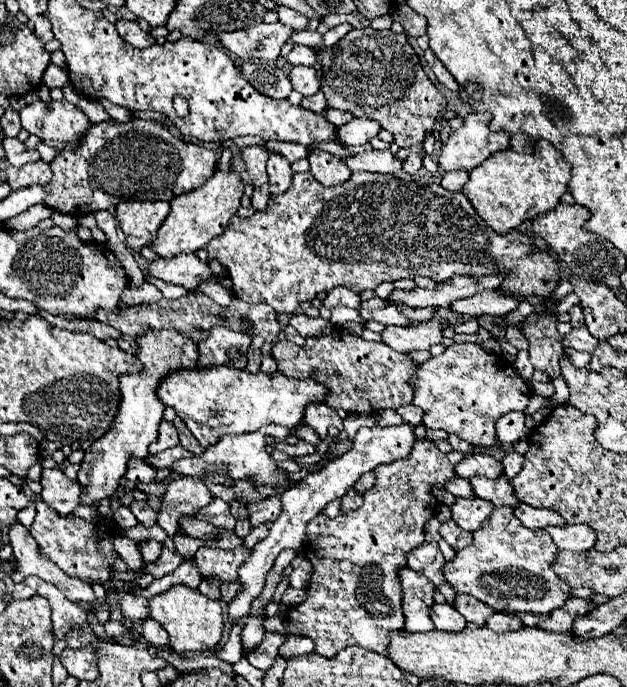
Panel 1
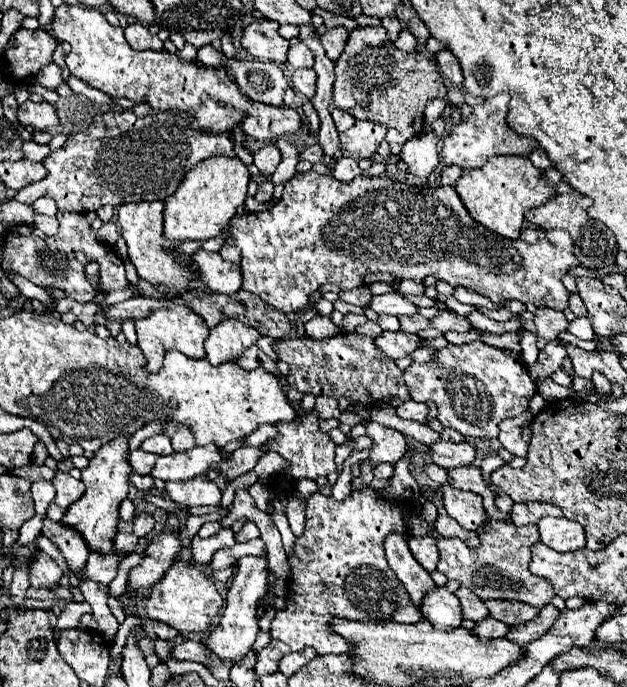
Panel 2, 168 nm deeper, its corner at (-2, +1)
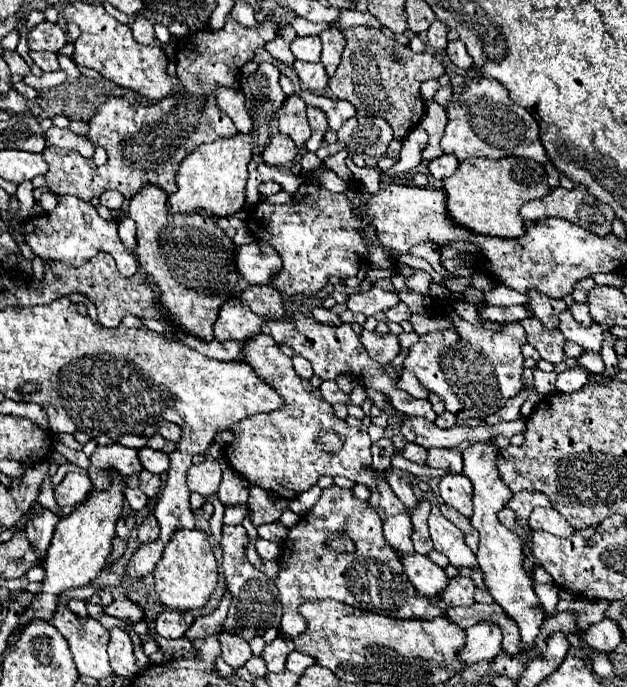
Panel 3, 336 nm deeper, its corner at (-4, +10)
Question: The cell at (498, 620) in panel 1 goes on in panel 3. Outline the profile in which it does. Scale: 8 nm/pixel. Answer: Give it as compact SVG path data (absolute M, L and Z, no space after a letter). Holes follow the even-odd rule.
M484 620L480 624L474 624L466 630L466 634L468 638L460 652L460 658L466 662L466 666L480 660L490 662L500 652L502 632L500 632L500 626L496 626L494 622Z

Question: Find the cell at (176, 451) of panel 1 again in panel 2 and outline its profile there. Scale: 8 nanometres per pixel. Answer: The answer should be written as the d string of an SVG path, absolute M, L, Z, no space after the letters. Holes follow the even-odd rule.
M136 449L136 451L130 451L128 453L128 463L130 463L132 471L134 473L140 473L140 475L150 473L150 469L156 463L156 459L158 459L158 455L150 455L150 453L142 451L142 449Z

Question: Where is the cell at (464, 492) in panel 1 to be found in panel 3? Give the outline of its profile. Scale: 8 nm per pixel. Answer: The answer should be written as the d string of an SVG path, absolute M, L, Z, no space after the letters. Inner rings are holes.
M406 444L406 448L402 450L402 456L404 458L408 458L408 460L412 460L412 462L416 462L416 464L426 464L426 450L422 448L422 446L414 446L414 444Z

